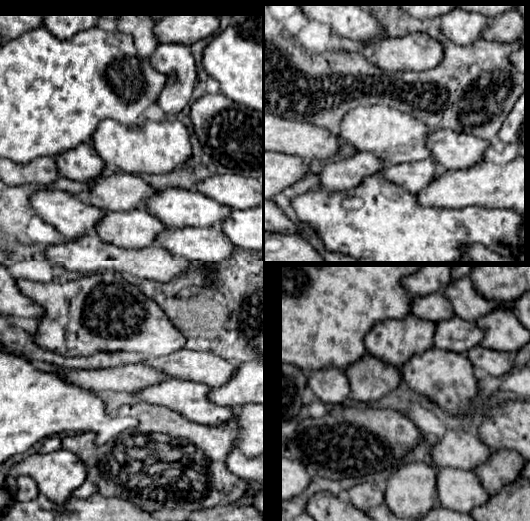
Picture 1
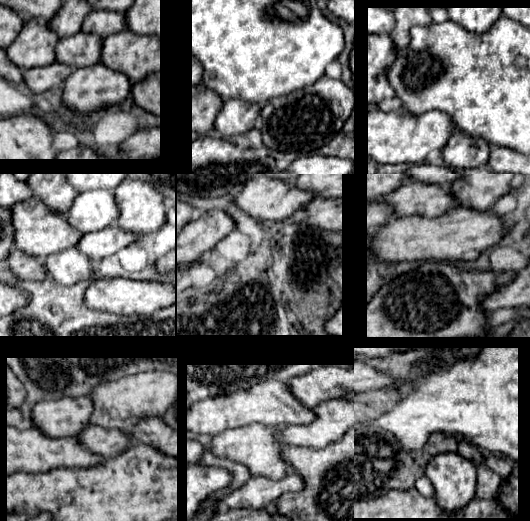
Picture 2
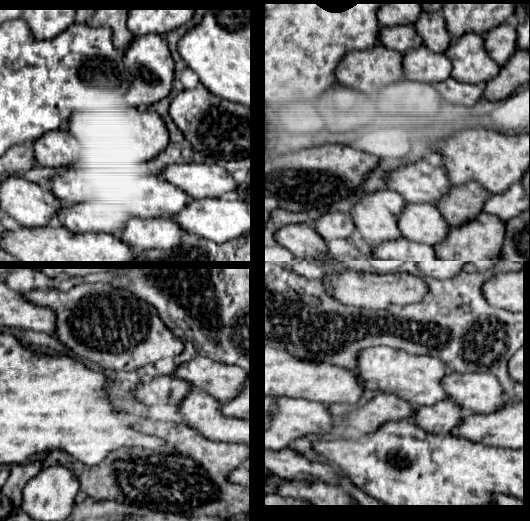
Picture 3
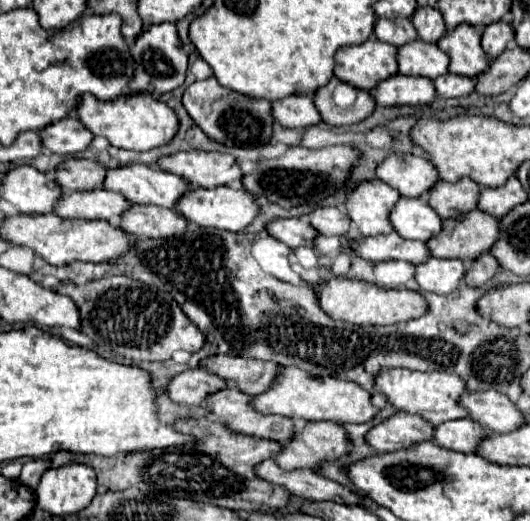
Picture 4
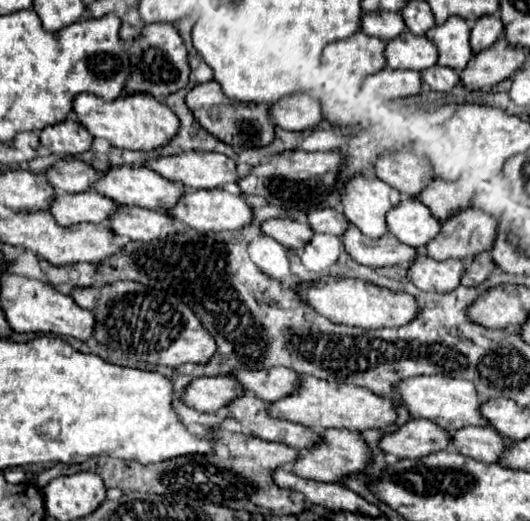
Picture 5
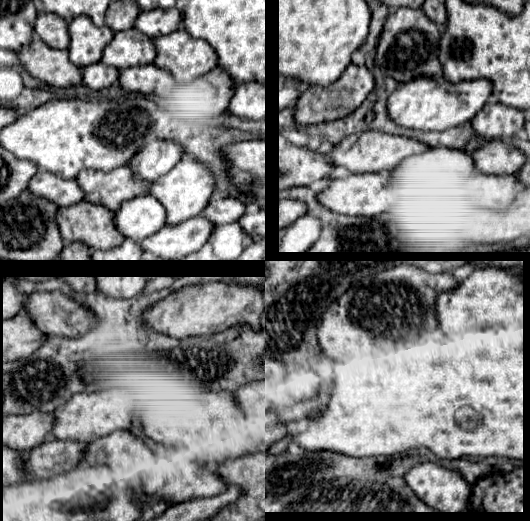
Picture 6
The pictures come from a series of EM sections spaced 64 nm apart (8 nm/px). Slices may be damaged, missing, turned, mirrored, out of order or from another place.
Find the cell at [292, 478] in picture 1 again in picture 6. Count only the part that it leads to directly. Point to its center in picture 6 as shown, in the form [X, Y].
[366, 195]

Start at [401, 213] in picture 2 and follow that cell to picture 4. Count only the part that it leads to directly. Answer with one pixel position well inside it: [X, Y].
[99, 204]

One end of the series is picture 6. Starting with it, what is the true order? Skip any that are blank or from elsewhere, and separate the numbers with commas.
6, 5, 4, 3, 2, 1

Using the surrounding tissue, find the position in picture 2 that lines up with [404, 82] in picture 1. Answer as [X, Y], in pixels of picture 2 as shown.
[117, 325]

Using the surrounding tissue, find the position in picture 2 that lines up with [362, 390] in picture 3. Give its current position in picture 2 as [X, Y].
[167, 416]

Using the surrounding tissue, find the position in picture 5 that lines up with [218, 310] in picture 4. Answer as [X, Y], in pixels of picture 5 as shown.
[223, 314]

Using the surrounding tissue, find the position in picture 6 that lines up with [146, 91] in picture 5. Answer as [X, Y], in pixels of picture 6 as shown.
[412, 76]

